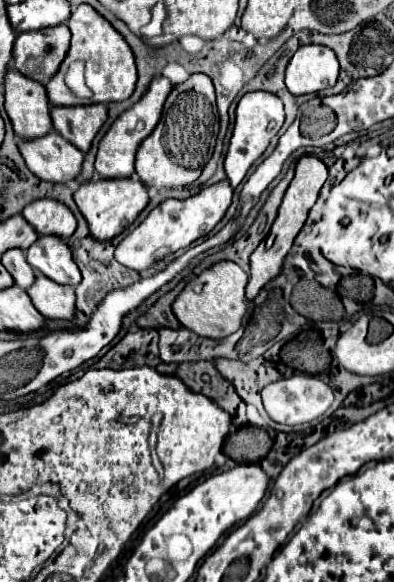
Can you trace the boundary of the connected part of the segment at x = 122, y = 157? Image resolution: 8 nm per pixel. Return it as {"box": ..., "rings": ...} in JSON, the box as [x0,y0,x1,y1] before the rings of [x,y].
{"box":[96,75,172,179],"rings":[[[164,75],[154,77],[148,91],[142,95],[142,99],[138,103],[134,103],[128,111],[124,111],[112,123],[108,133],[102,137],[100,147],[98,147],[98,155],[96,155],[96,171],[100,173],[100,177],[104,177],[104,179],[124,179],[124,177],[130,177],[134,173],[134,153],[136,153],[138,145],[152,133],[152,129],[160,121],[162,105],[166,101],[166,95],[170,93],[170,89],[172,89],[172,83],[170,83],[168,77],[164,77]]]}

